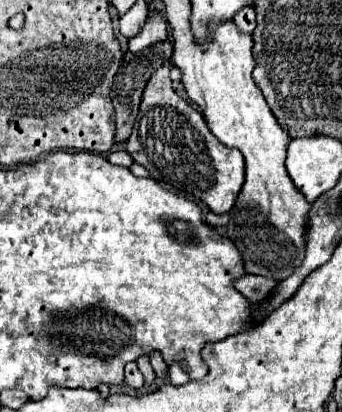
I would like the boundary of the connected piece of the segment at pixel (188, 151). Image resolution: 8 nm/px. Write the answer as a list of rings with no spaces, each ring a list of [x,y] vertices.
[[[165,62],[147,84],[139,118],[127,140],[127,152],[169,192],[199,198],[211,212],[227,214],[245,182],[245,158],[239,150],[227,148],[213,136],[203,114],[173,90],[169,72],[171,64]]]

